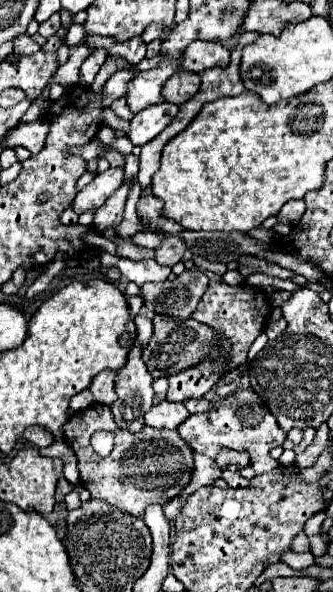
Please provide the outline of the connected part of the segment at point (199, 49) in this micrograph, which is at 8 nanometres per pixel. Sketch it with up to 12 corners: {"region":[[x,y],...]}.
{"region":[[193,42],[181,52],[179,68],[205,72],[229,64],[219,42]]}

